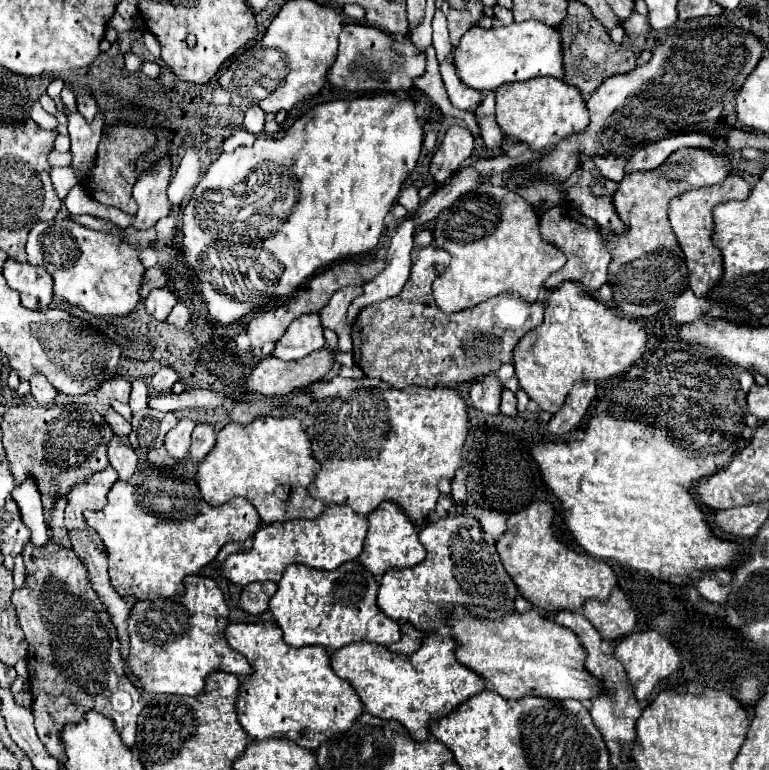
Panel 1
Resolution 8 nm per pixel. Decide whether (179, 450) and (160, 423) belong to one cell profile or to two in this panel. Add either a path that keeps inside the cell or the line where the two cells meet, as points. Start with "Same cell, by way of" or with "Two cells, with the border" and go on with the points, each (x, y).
Two cells, with the border (164, 445), (166, 434), (172, 428), (175, 428), (175, 425), (178, 424), (179, 421)

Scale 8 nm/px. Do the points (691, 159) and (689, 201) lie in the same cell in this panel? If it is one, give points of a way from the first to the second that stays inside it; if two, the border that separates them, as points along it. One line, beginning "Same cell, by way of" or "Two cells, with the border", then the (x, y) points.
Two cells, with the border (687, 267), (684, 253), (675, 239), (674, 231), (668, 220), (667, 213), (670, 200), (693, 189), (719, 184), (730, 174)

